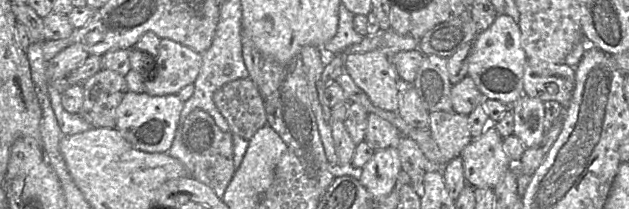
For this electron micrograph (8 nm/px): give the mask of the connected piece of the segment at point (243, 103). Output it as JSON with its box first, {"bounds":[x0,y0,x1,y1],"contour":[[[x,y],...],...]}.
{"bounds":[213,79,268,141],"contour":[[[237,79],[219,88],[213,95],[213,101],[228,122],[230,132],[250,141],[255,133],[268,125],[265,103],[260,90],[251,79]]]}

